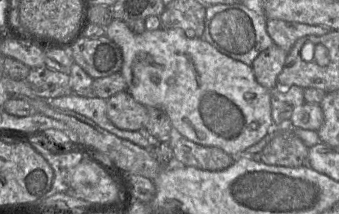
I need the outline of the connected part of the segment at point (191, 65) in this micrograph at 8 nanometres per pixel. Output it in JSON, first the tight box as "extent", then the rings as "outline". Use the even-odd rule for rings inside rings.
{"extent":[105,19,272,157],"outline":[[[119,19],[110,22],[105,35],[121,49],[123,63],[120,73],[126,81],[126,91],[147,108],[163,110],[182,137],[203,146],[218,147],[237,157],[272,130],[271,90],[257,82],[251,66],[226,56],[202,38],[191,38],[182,29],[174,28],[135,34]]]}

